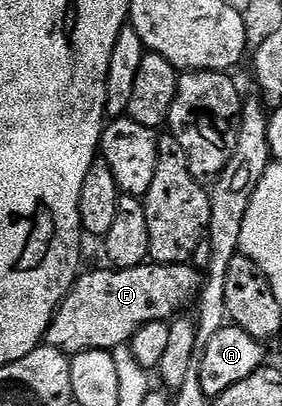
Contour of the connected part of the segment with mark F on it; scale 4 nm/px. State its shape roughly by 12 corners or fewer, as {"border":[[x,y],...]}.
{"border":[[190,263],[79,274],[46,331],[113,351],[198,298]]}

